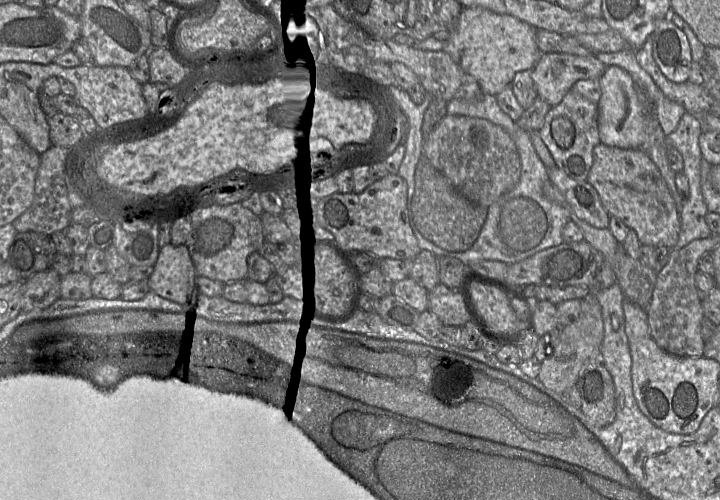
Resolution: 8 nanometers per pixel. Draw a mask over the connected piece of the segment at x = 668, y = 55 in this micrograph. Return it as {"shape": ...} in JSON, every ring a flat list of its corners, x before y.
{"shape":[[666,18,656,23,651,39,653,57,661,72,676,83,688,81,692,51,684,31]]}

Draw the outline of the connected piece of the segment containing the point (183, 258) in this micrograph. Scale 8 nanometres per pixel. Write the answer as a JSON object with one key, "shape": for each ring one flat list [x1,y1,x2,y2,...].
{"shape":[[169,243,160,247,148,285,150,291,165,299,183,302,196,293,196,279,196,268,188,248]]}

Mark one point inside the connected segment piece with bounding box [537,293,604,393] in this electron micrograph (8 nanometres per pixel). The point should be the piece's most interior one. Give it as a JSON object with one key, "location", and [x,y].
{"location":[578,340]}

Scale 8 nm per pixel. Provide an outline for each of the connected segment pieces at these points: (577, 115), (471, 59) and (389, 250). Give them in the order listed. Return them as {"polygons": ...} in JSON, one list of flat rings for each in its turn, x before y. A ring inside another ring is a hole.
{"polygons":[[[570,90,562,101,551,107,545,116,539,134,557,167,577,181,585,181,593,164,593,149,600,143,598,131,598,103],[560,137,563,137,560,138],[560,140,572,141,560,146]],[[481,7,463,8,456,29,445,43,444,51,478,82,483,94,496,96,505,87,511,86,516,73,531,70,536,65,541,52,536,43,535,32,536,28,514,16,494,13]],[[389,173,387,176,383,177,380,180,376,180,370,186,368,186,361,193,334,193,328,198,320,198,320,215,332,234,333,239,337,242,337,244,348,251,349,253,368,253,373,255,377,259,395,259,400,261,412,261,421,251,419,244,417,242,416,237,414,236,412,229,409,224,409,218,407,214,407,183,406,181,400,177,398,174]]]}

